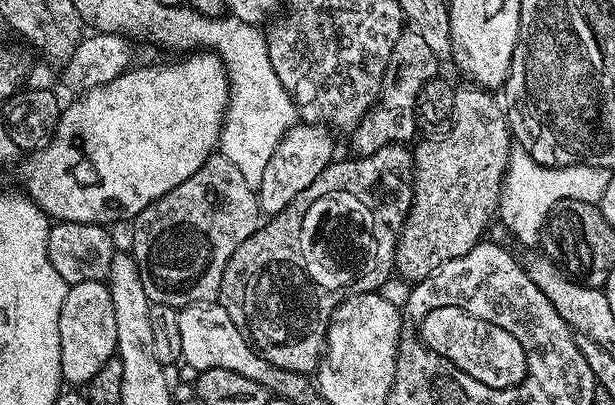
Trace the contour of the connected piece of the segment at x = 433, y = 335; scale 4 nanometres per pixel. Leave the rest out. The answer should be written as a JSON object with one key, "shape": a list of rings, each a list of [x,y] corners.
{"shape":[[[438,305],[424,320],[425,339],[430,351],[443,355],[463,373],[483,381],[483,385],[496,389],[512,389],[525,378],[526,347],[511,333],[499,329],[495,324],[468,315],[463,309],[452,305]]]}

